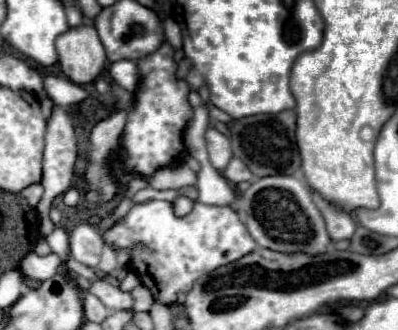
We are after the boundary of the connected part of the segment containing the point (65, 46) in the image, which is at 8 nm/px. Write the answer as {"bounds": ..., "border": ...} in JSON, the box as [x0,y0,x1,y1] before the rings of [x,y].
{"bounds":[55,27,105,85],"border":[[[73,27],[57,37],[55,47],[61,71],[77,85],[95,81],[105,67],[105,51],[95,27]]]}

